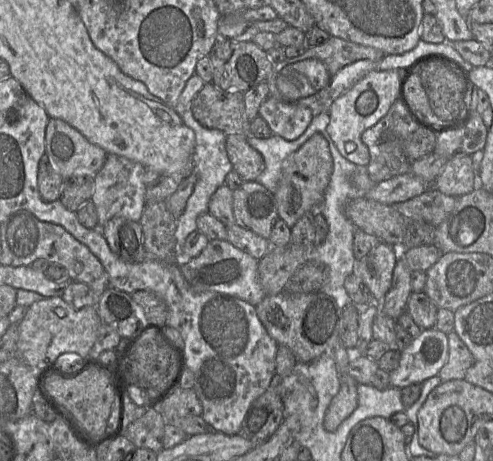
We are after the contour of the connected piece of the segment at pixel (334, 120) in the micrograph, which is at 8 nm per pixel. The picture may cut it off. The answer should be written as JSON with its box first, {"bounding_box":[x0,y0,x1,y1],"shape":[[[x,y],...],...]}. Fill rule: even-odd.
{"bounding_box":[326,69,402,167],"shape":[[[399,69],[373,70],[332,103],[326,130],[340,154],[348,161],[363,167],[369,164],[370,153],[361,139],[362,133],[382,119],[396,98],[399,99],[402,76]]]}

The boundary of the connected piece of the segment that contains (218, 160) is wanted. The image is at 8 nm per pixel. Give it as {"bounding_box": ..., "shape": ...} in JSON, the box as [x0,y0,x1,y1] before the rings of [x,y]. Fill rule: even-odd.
{"bounding_box":[175,109,233,255],"shape":[[[190,109],[189,110],[186,110],[185,112],[180,112],[181,114],[181,118],[182,120],[184,121],[184,123],[189,127],[191,128],[194,133],[195,133],[195,140],[196,140],[196,144],[195,144],[195,150],[194,150],[194,154],[193,154],[193,161],[194,161],[194,170],[191,174],[195,174],[195,187],[194,187],[194,190],[191,194],[191,196],[189,197],[187,203],[186,203],[186,207],[184,209],[184,212],[182,213],[181,216],[178,217],[178,219],[176,220],[176,230],[175,230],[175,239],[176,239],[176,243],[177,243],[177,246],[178,246],[178,250],[179,250],[179,255],[180,255],[180,250],[182,249],[182,247],[184,246],[184,243],[187,239],[187,237],[189,236],[189,234],[191,234],[193,231],[195,231],[197,229],[197,218],[199,215],[203,214],[203,213],[206,213],[208,212],[208,204],[209,204],[209,201],[212,197],[212,195],[214,194],[214,192],[220,187],[222,186],[223,184],[225,184],[225,178],[226,178],[226,175],[233,169],[232,167],[232,164],[228,158],[228,154],[227,154],[227,150],[226,150],[226,137],[227,137],[227,134],[222,132],[221,130],[216,130],[216,129],[209,129],[209,128],[206,128],[204,126],[202,126],[192,115]]]}

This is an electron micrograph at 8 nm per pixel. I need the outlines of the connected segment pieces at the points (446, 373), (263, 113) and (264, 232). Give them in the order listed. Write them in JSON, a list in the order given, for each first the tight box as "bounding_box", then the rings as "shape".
[{"bounding_box":[438,330,473,382],"shape":[[[454,330],[447,336],[448,359],[438,375],[443,382],[462,380],[465,378],[466,371],[473,365],[473,356]]]},{"bounding_box":[258,96,314,141],"shape":[[[270,96],[261,103],[258,116],[265,120],[274,135],[288,141],[300,137],[314,117],[305,106],[287,105]]]},{"bounding_box":[233,181,279,239],"shape":[[[246,181],[233,191],[233,214],[238,225],[265,239],[279,218],[274,195],[257,181]]]}]

